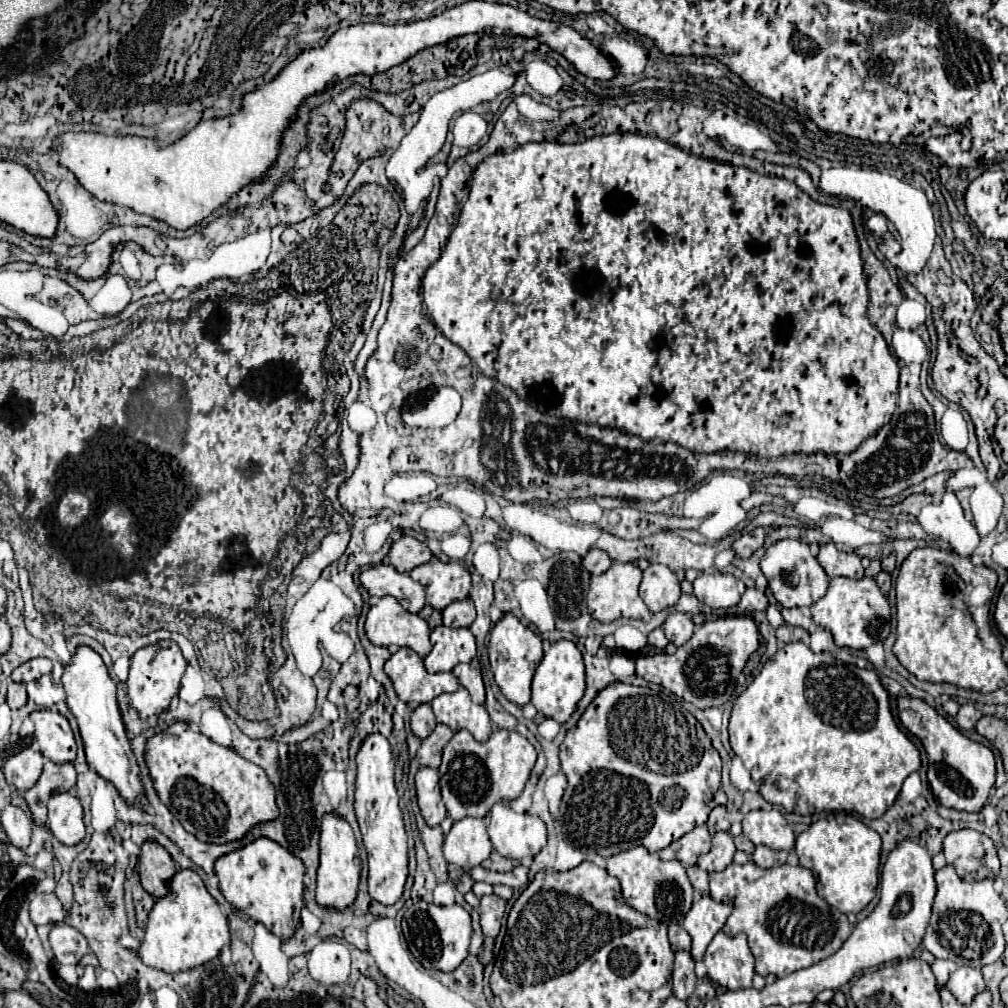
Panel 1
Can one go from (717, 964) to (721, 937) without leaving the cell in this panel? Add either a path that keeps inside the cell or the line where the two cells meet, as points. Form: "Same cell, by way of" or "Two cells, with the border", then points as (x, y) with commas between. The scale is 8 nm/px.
Same cell, by way of (731, 953)

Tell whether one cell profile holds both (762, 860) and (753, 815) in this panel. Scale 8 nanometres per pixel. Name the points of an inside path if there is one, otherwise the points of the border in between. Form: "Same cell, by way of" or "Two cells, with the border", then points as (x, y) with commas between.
Two cells, with the border (755, 846), (764, 845), (773, 848), (774, 850), (784, 849), (789, 851)

